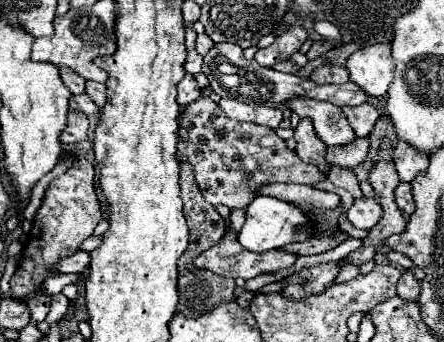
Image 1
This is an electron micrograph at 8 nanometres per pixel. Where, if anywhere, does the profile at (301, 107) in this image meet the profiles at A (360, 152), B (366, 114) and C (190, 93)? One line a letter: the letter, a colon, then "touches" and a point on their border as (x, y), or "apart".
A: touches (342, 144)
B: touches (348, 122)
C: apart

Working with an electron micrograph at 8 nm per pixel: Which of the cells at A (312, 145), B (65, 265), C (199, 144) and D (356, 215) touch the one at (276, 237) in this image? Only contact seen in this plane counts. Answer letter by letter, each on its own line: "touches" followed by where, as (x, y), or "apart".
A: apart
B: apart
C: touches (251, 201)
D: apart

